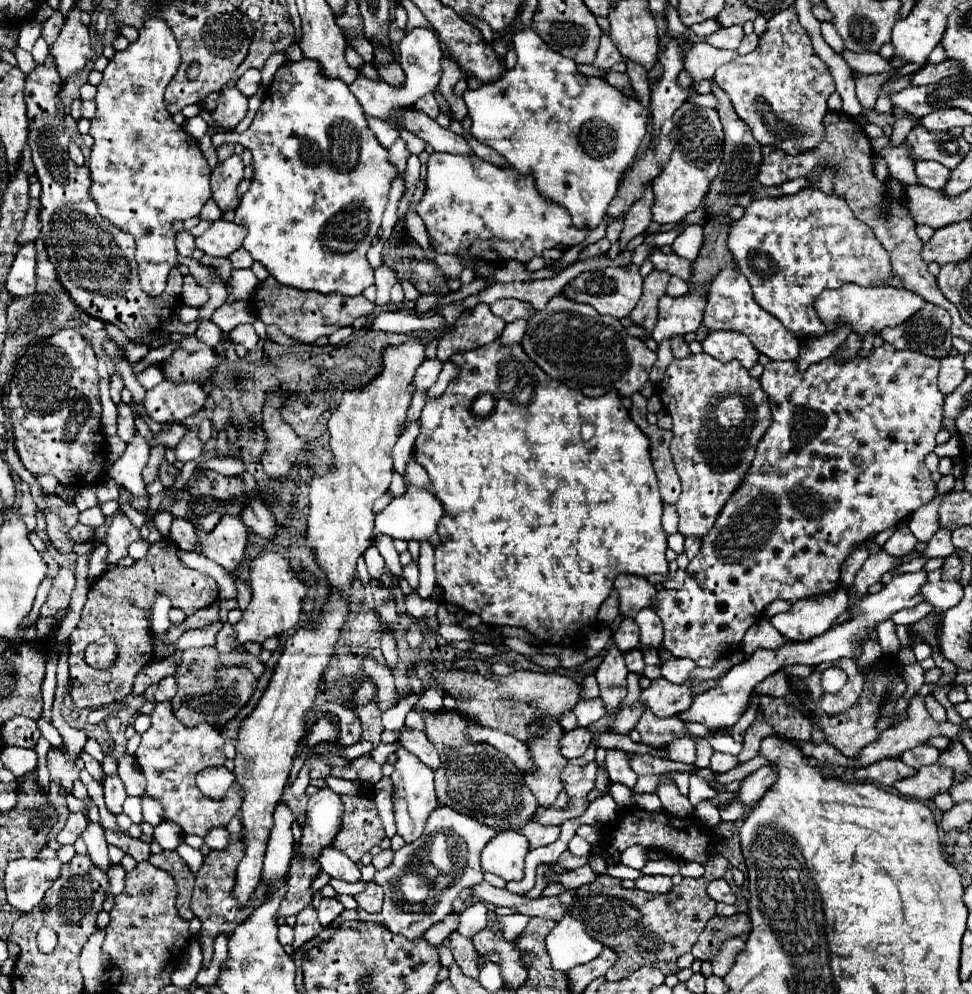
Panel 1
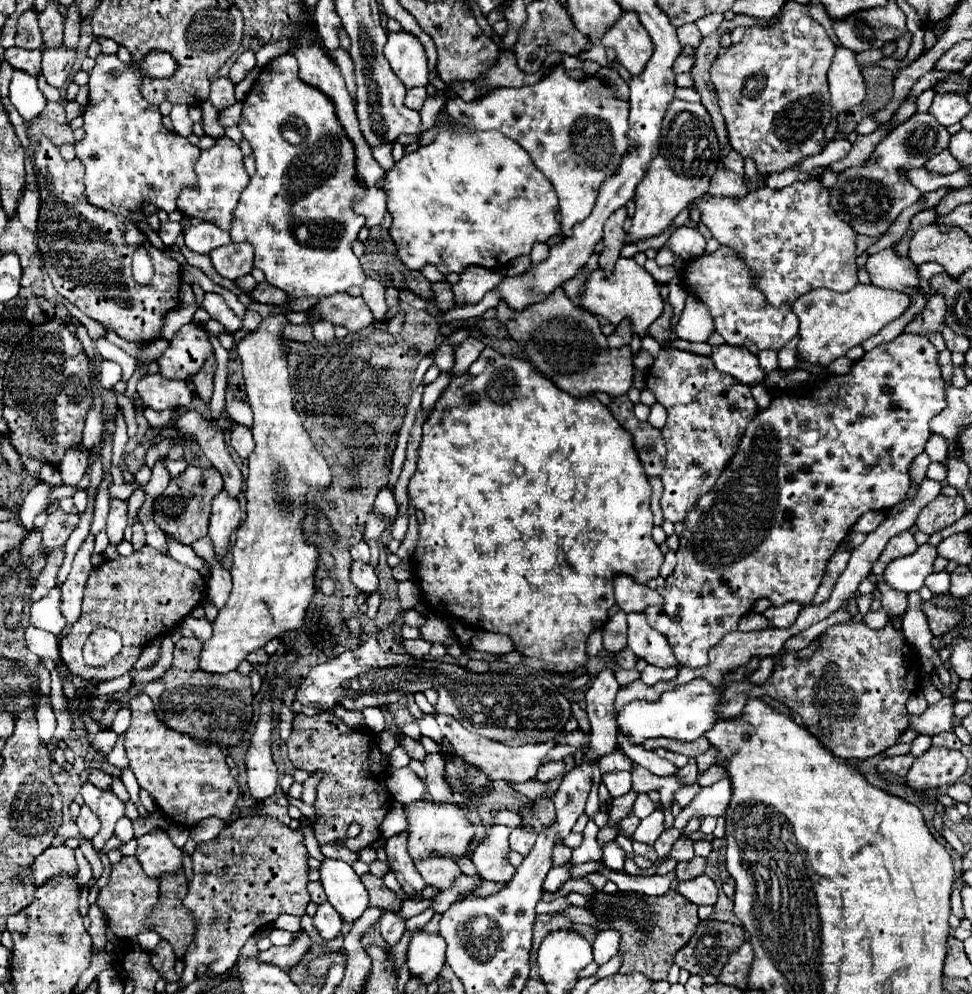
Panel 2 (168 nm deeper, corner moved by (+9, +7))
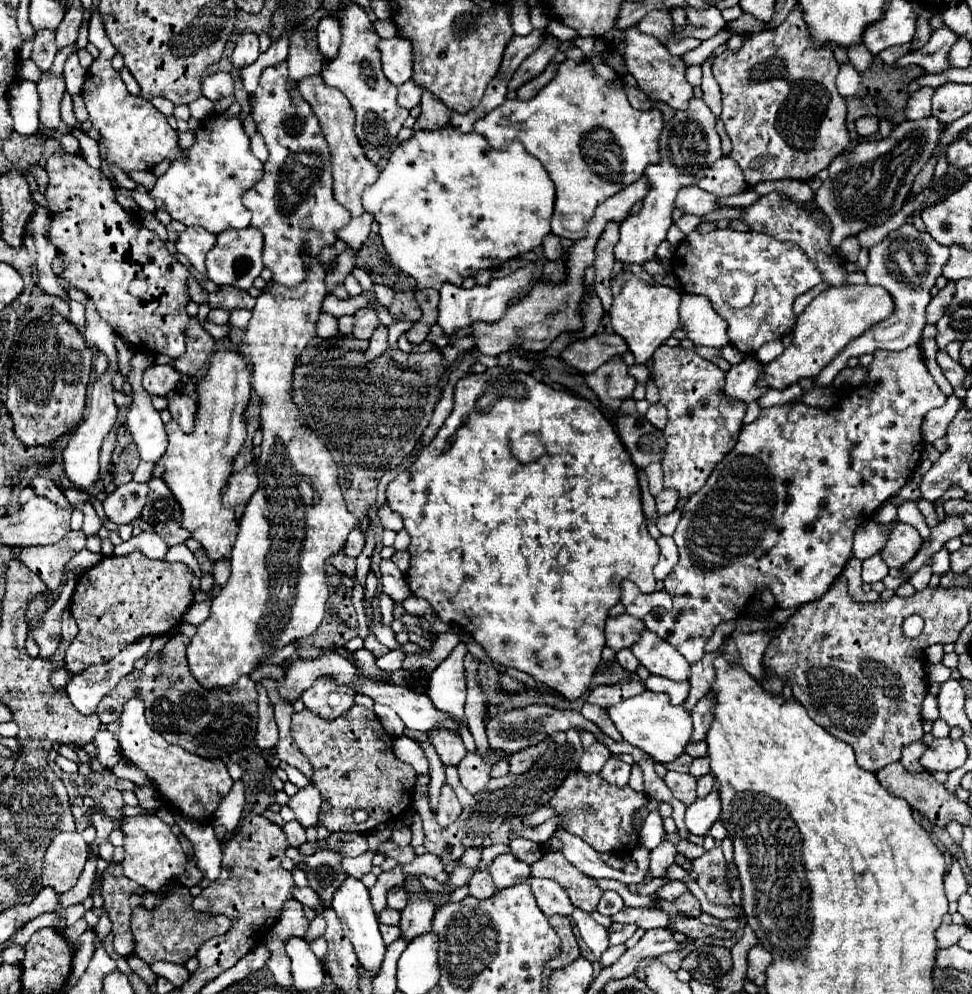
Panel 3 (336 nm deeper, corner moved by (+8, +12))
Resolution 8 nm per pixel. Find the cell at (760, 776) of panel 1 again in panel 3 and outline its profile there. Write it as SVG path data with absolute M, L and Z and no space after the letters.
M712 790L704 798L696 798L688 808L686 808L686 818L684 824L692 834L704 836L710 826L718 820L720 816L720 796L716 790Z

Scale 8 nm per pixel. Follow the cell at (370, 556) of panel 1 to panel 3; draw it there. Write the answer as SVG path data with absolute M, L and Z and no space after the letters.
M352 530L350 536L348 536L348 542L344 546L344 552L348 556L357 557L364 550L364 544L366 544L366 538L360 530Z

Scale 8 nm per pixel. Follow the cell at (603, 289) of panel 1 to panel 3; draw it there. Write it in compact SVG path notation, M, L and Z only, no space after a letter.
M626 264L617 277L611 279L610 287L614 295L608 314L612 318L614 332L628 342L630 352L636 356L636 364L644 364L648 358L652 358L654 350L664 344L664 340L670 338L676 328L680 328L680 294L668 286L656 284L654 278L638 264Z

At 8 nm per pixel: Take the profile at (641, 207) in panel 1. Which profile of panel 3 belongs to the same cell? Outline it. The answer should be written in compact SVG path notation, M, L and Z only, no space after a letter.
M608 222L606 230L598 238L596 260L594 260L594 268L596 268L594 290L600 296L606 310L612 304L612 292L610 292L608 284L610 284L612 268L614 268L614 246L616 246L616 242L618 242L618 222Z

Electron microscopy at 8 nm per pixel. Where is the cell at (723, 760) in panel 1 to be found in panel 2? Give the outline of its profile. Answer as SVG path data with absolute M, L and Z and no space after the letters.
M711 747L707 753L703 753L703 755L699 755L699 757L697 757L697 767L699 767L699 771L701 771L701 773L713 765L715 755L717 755L717 751L715 751L715 747Z

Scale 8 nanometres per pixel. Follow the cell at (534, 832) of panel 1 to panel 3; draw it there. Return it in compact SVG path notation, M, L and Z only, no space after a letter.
M514 838L510 842L510 852L526 864L534 864L542 856L542 848L536 842L526 838Z

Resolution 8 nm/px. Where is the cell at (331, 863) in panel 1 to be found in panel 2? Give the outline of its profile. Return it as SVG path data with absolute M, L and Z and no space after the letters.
M325 859L321 865L321 883L329 903L337 909L345 923L357 921L369 907L369 895L361 877L345 861Z

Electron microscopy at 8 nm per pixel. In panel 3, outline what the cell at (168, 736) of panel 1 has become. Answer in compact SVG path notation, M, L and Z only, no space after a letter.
M130 698L124 704L124 710L120 714L118 742L120 742L122 756L146 772L148 780L156 786L162 800L170 808L178 810L180 814L192 820L208 822L218 810L222 798L230 792L234 784L222 760L218 758L210 760L210 758L200 758L198 754L190 754L188 750L166 742L154 728L150 728L144 718L142 698Z

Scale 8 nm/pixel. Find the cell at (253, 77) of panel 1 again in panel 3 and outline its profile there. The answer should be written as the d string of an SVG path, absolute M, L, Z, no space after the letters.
M242 32L238 42L236 42L236 48L234 48L234 54L232 54L232 66L236 70L242 70L246 66L250 66L252 62L256 62L260 50L258 50L258 36L252 34L252 32Z

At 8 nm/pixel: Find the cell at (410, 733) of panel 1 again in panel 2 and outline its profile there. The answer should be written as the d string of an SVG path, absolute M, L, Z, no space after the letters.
M427 755L423 761L427 769L427 789L437 803L455 803L449 783L445 783L445 759L441 755Z

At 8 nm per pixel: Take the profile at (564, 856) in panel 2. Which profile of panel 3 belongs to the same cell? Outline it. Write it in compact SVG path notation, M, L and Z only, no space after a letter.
M548 852L532 866L534 878L552 878L566 890L572 904L586 912L592 912L602 896L598 886L592 886L592 880L586 878L578 868L570 866L562 852Z

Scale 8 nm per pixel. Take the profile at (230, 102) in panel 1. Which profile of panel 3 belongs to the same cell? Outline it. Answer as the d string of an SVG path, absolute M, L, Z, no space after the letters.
M218 72L206 76L202 82L202 94L214 102L224 96L230 96L232 92L234 92L234 78L230 72Z

